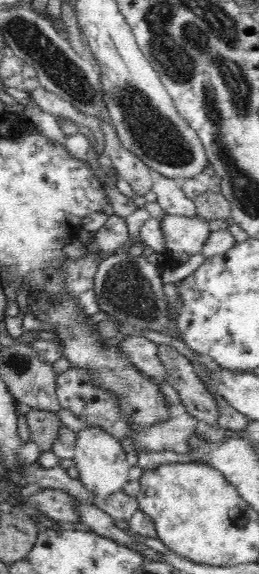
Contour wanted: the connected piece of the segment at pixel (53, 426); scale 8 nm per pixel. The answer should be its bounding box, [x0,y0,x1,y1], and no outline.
[25,409,62,451]

